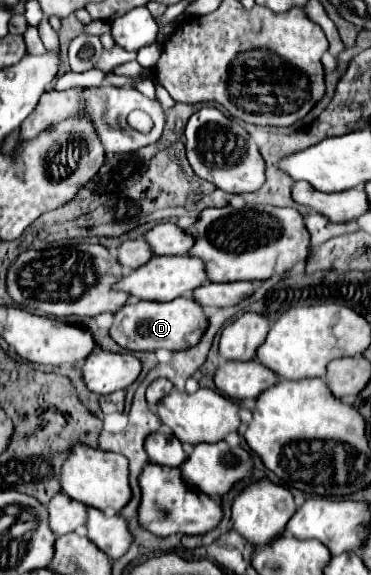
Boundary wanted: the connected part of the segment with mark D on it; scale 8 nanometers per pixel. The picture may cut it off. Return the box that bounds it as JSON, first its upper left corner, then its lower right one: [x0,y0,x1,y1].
[111,297,207,351]

